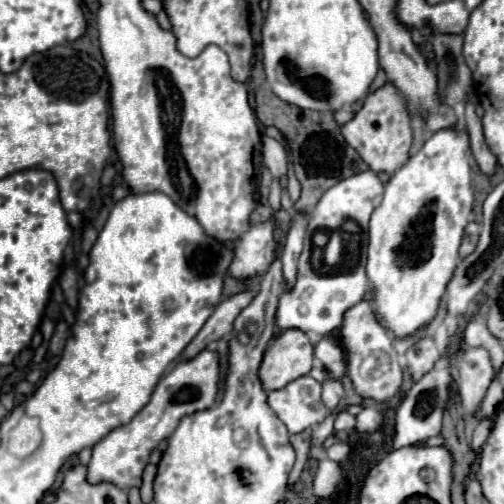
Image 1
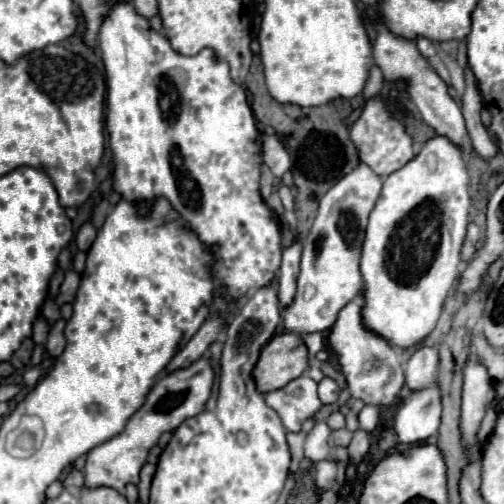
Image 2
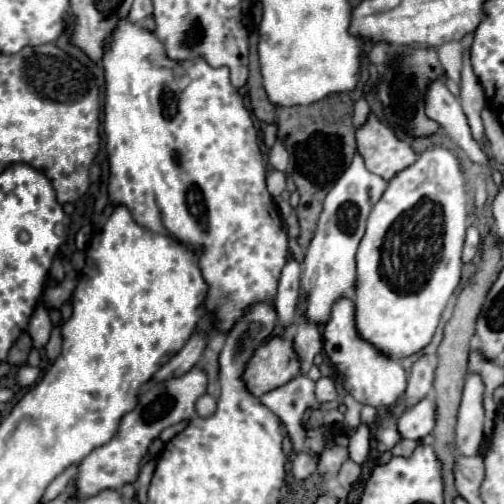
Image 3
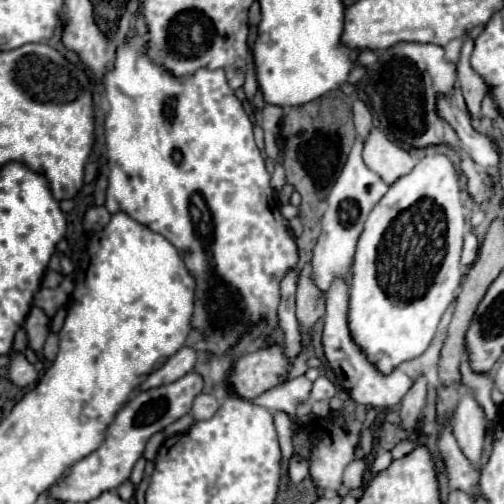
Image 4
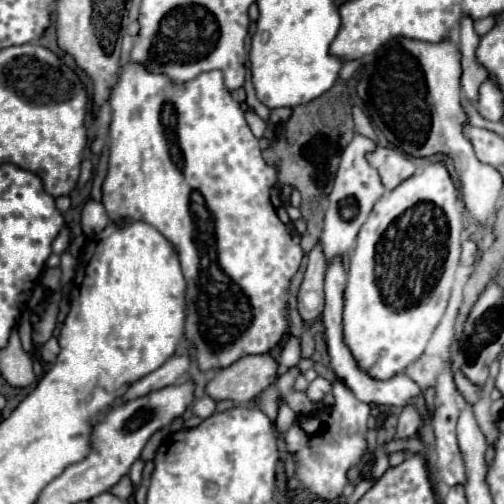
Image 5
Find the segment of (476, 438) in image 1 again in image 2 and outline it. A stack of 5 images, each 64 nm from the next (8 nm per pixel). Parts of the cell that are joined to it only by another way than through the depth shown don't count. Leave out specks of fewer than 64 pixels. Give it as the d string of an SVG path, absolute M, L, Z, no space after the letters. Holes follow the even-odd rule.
M488 408L488 412L486 412L484 420L482 420L480 428L478 428L478 434L476 434L480 442L484 442L484 440L490 436L490 432L492 432L494 424L496 424L496 412L494 412L494 408Z

